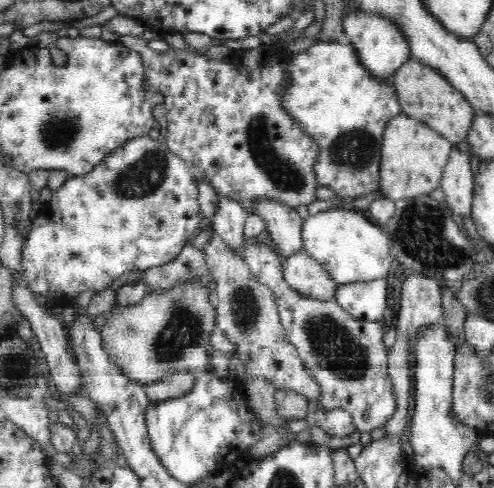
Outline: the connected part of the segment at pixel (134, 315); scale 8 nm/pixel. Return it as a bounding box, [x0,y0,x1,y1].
[100,282,217,385]

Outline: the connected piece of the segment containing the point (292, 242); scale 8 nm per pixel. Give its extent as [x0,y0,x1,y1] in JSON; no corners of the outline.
[251,200,304,258]

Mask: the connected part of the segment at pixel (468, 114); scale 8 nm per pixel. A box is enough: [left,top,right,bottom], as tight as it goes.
[392,58,476,144]

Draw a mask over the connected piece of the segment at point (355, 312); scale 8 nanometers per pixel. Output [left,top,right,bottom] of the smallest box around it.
[334,278,388,322]

